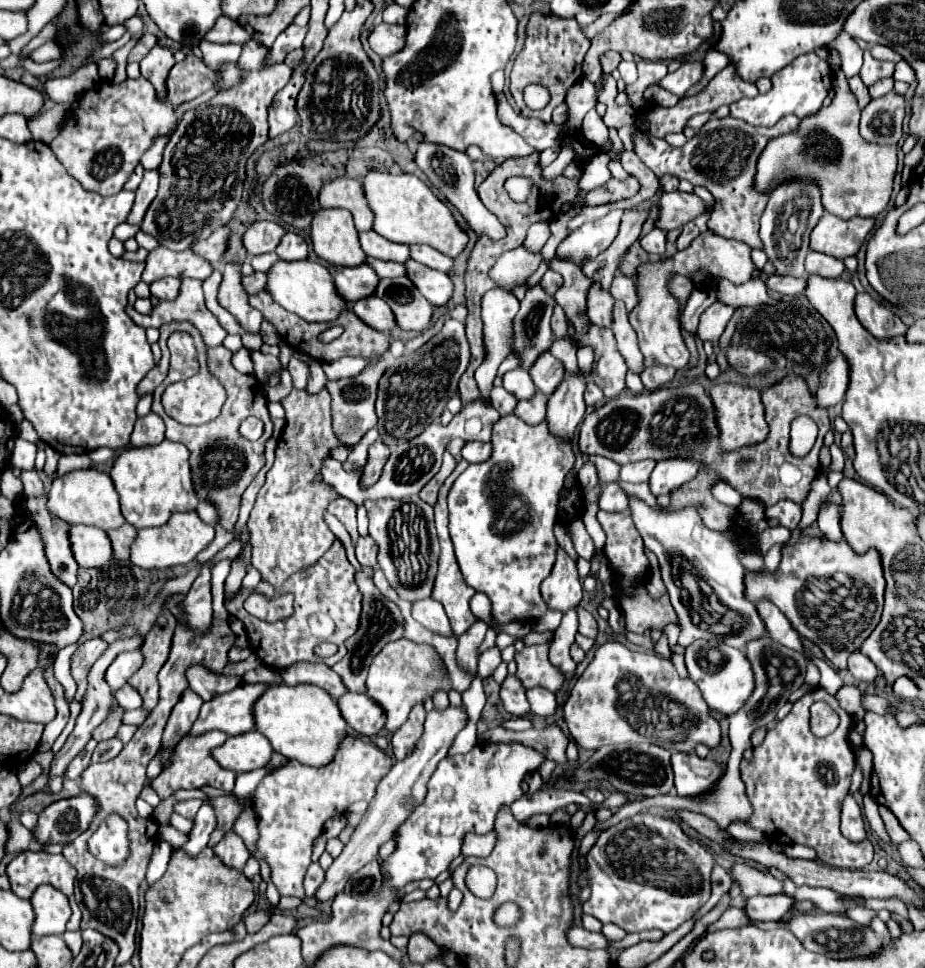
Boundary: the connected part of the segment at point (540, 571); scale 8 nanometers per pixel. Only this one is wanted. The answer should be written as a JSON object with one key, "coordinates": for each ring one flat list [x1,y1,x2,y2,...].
{"coordinates":[[515,413,501,417,493,425,491,437,493,453,487,461,469,465,453,483,447,503,449,503,449,533,455,547,455,557,461,567,463,579,475,591,485,593,493,603,493,629,499,633,499,625,516,619,539,619,547,611,547,605,539,593,541,581,551,573,555,555,557,555,557,539,553,527,557,523,557,505,559,505,559,489,563,487,563,479,567,471,575,463,575,453,571,441,567,437,555,437,549,431,547,419,537,425,521,423]]}

